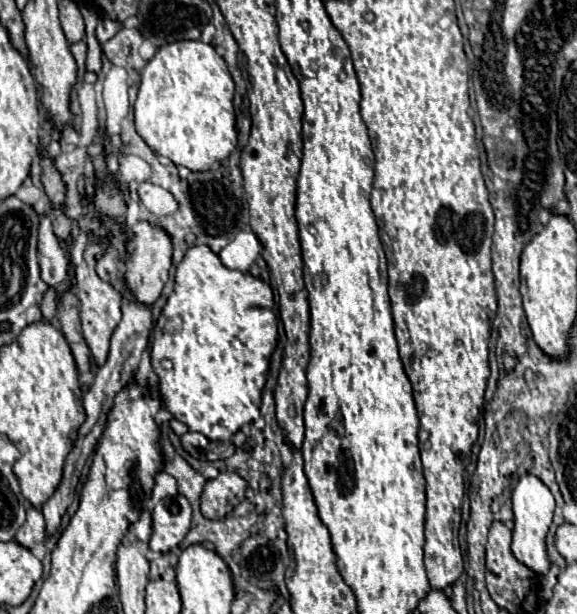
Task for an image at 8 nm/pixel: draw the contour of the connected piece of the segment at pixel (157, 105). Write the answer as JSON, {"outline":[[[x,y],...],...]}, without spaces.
{"outline":[[[175,41],[157,51],[141,73],[135,125],[143,141],[175,165],[209,171],[237,147],[233,96],[235,84],[223,57],[203,41]]]}

